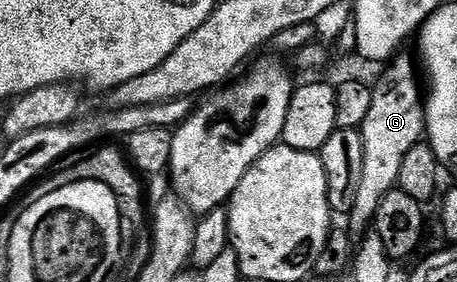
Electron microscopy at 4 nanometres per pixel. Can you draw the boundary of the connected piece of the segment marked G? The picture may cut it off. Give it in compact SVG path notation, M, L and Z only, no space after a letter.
M404 52L397 53L383 70L384 75L372 86L370 112L359 129L362 136L362 181L358 187L358 197L354 199L354 208L346 218L347 229L357 236L369 233L376 220L378 204L382 204L382 200L386 200L386 196L397 189L402 156L406 156L406 152L410 152L410 148L421 142L426 134L425 99L422 90L420 94L420 82L416 79L411 60Z

